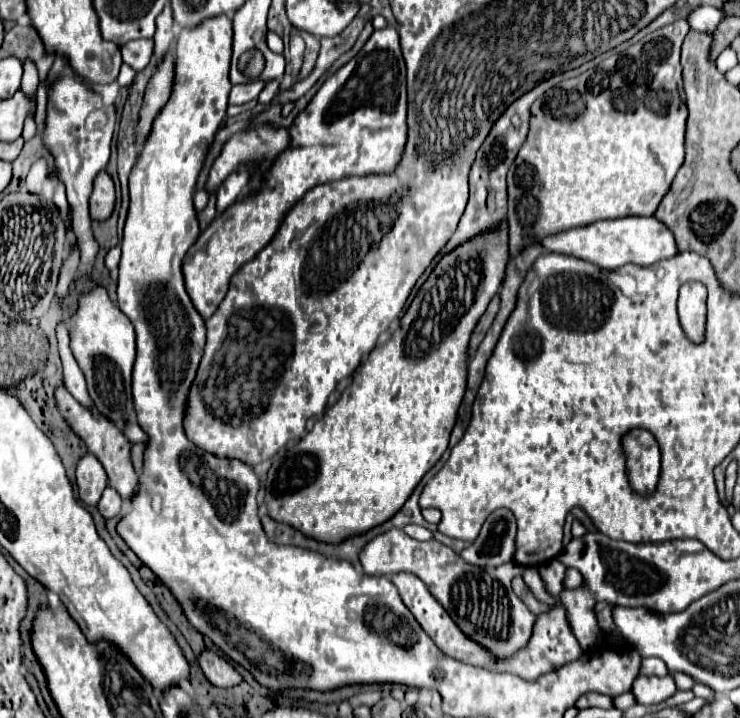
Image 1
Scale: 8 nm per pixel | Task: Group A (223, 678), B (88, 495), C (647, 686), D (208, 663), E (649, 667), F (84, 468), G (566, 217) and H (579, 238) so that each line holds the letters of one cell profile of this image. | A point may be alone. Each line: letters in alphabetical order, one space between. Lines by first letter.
A D
B F
C
E
G
H

